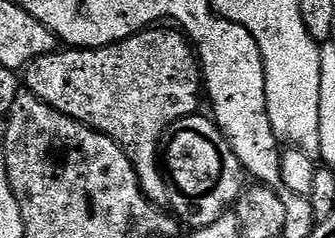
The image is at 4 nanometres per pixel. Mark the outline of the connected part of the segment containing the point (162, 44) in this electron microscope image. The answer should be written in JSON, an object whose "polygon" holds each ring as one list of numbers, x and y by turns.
{"polygon":[[150,28,141,31,140,34,133,34,129,38,125,38,122,42,116,42,110,46,98,46,96,48,58,48,52,50,49,54,39,56,34,62,29,63,23,71,23,86,28,93,34,94,36,98,41,98,47,104,51,104,51,108,55,108,59,112,63,112,67,116,71,116,76,122,84,122,87,126,92,126,101,134,106,134,108,138,114,138,117,143,129,155,137,175,141,177,141,184,146,194,157,196,157,193,164,191,167,186,164,177,156,178,157,170,159,174,159,151,163,146,163,139,166,137,167,131,177,123,179,118,190,118,192,114,198,113,203,106,203,67,198,59,196,49,188,37,180,29,173,30,157,30,161,28]]}

